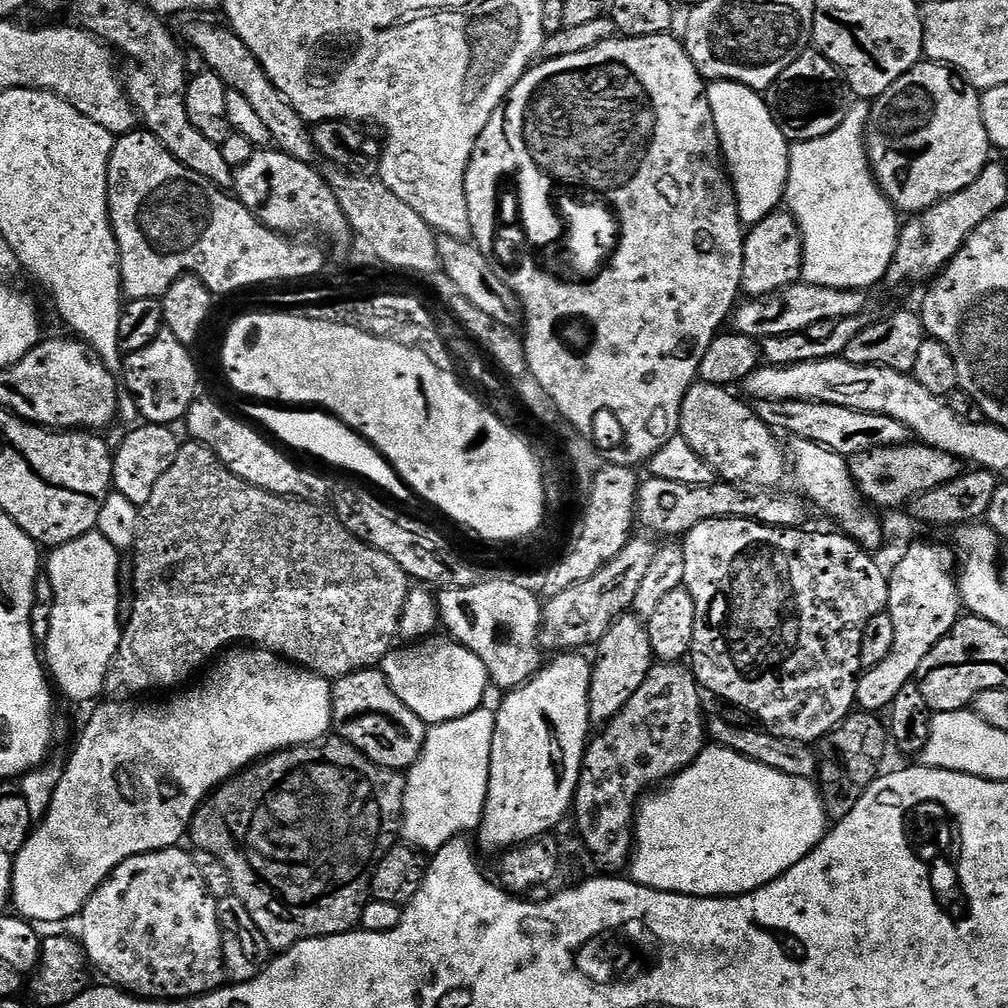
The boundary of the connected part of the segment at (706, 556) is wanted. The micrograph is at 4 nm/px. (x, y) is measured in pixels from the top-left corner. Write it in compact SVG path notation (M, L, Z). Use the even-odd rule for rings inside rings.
M738 518L698 522L694 530L690 530L682 537L686 558L683 587L693 598L696 611L690 667L701 689L705 693L713 692L718 699L725 700L736 708L745 708L750 715L757 716L765 732L774 734L778 738L790 738L803 744L815 745L823 740L826 733L838 727L857 707L856 691L858 680L862 675L860 667L862 630L866 630L866 622L870 622L870 618L874 618L888 607L888 576L851 536L841 534L839 531L836 531L837 533L808 531L804 528L771 528L758 523L757 520Z

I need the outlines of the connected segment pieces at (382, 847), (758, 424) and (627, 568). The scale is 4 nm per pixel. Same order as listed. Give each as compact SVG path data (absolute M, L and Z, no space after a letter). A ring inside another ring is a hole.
M328 738L315 744L302 744L286 748L283 752L273 752L272 755L257 760L243 772L237 772L231 780L224 781L215 792L209 795L192 816L191 847L206 850L210 854L214 854L214 858L223 862L232 879L232 891L246 906L246 910L250 910L250 918L254 918L254 926L258 926L258 930L262 930L266 942L277 953L286 952L303 940L337 936L343 932L353 931L360 924L364 905L370 900L376 864L382 862L382 858L391 848L396 847L398 837L402 832L405 783L406 776L403 771L383 768L380 764L370 762L347 740Z
M697 382L692 385L691 388L688 389L688 395L684 401L683 411L686 413L686 431L683 433L686 438L686 442L690 442L690 446L694 446L694 450L698 455L708 463L711 468L717 474L717 477L725 484L739 484L741 486L747 486L752 490L772 490L777 486L776 484L780 484L784 480L784 472L786 476L786 448L782 443L779 444L778 441L775 440L773 429L769 428L767 424L763 424L760 420L759 416L756 415L753 405L751 403L745 402L739 395L735 396L735 391L729 390L727 387L721 386L719 384L706 384L703 382Z
M633 538L594 578L586 578L586 582L578 582L570 590L551 597L542 608L543 643L560 648L556 650L584 650L587 644L599 645L608 627L632 608L634 594L638 594L640 584L650 571L657 549L648 540Z

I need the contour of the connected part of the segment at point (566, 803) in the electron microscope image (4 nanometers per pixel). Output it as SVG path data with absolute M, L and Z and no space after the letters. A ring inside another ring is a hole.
M560 654L552 665L541 667L540 671L526 684L519 688L513 688L507 693L508 696L501 702L500 708L495 709L496 729L494 730L494 742L490 750L490 782L488 783L488 797L484 807L484 816L480 820L478 837L488 848L500 848L499 850L511 850L521 844L527 844L530 840L538 840L541 836L549 835L564 820L564 815L569 815L576 799L576 787L580 777L580 767L584 761L584 750L590 743L590 706L588 705L588 691L592 682L592 664L584 657L584 654Z

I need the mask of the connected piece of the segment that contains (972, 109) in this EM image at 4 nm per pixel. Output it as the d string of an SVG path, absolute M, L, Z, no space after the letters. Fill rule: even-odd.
M921 62L916 67L911 68L906 74L902 74L902 78L898 78L898 82L894 82L894 86L890 86L890 90L886 90L881 96L877 96L871 101L866 129L868 163L872 169L872 175L875 176L877 184L880 186L881 192L891 202L897 213L915 214L924 212L926 209L932 208L939 200L945 200L950 194L958 194L958 190L966 190L966 186L970 186L970 182L974 182L974 178L978 178L978 174L982 174L982 170L990 162L988 152L991 153L993 147L991 142L988 141L986 126L982 122L980 98L981 93L973 88L963 76L953 71L949 65L939 62Z

